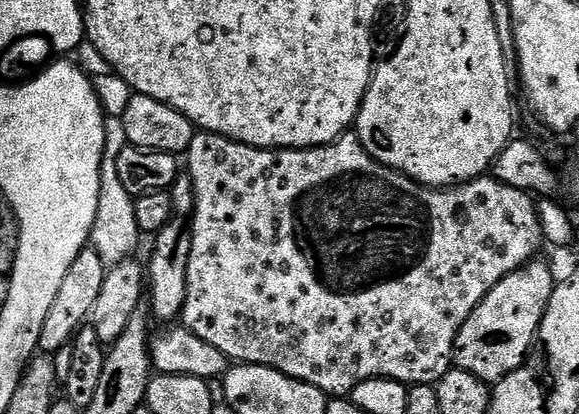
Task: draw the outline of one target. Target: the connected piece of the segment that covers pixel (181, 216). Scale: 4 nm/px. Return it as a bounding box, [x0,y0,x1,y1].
[148,172,194,323]

